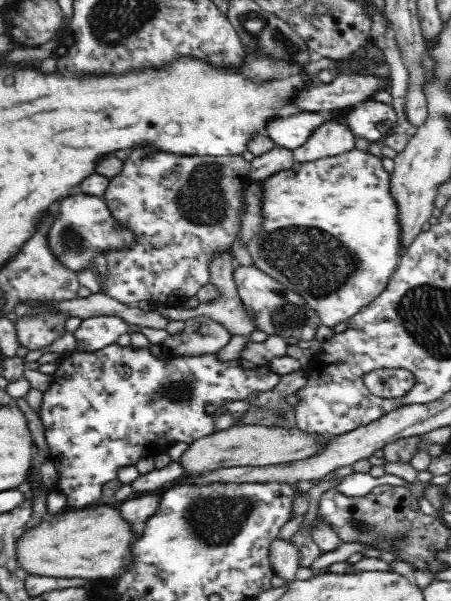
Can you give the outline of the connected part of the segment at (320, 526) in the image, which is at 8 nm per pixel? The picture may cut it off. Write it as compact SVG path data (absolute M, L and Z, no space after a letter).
M345 466L338 469L337 473L336 481L321 483L310 489L308 492L309 497L307 498L309 508L299 524L299 531L303 531L303 533L307 533L307 535L311 536L322 553L337 550L343 544L338 534L332 529L332 526L330 526L328 522L324 522L324 520L318 516L319 496L327 492L327 490L331 490L335 488L335 486L338 486L345 476L353 473L353 469L351 466Z

